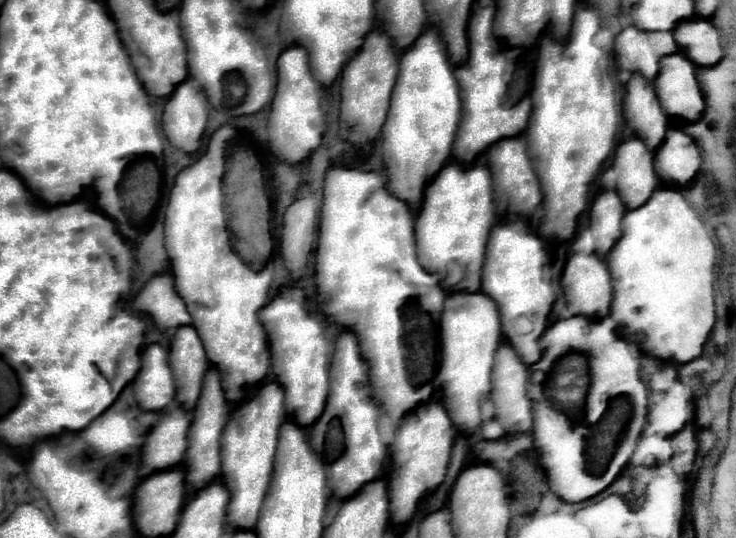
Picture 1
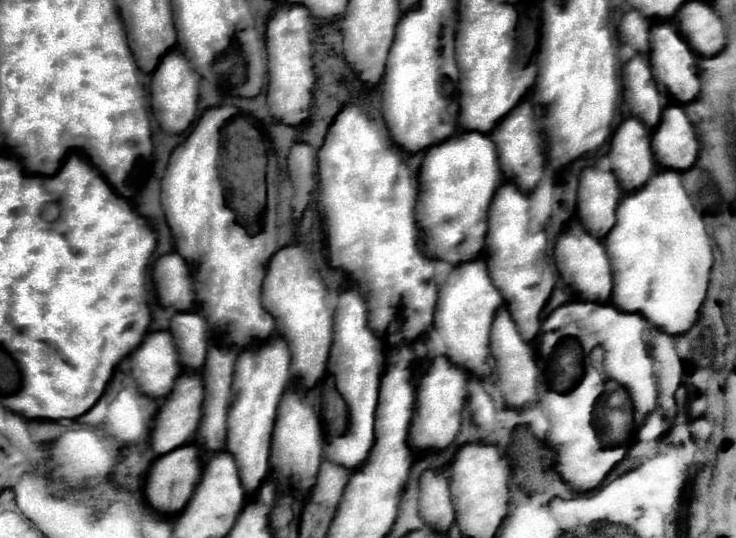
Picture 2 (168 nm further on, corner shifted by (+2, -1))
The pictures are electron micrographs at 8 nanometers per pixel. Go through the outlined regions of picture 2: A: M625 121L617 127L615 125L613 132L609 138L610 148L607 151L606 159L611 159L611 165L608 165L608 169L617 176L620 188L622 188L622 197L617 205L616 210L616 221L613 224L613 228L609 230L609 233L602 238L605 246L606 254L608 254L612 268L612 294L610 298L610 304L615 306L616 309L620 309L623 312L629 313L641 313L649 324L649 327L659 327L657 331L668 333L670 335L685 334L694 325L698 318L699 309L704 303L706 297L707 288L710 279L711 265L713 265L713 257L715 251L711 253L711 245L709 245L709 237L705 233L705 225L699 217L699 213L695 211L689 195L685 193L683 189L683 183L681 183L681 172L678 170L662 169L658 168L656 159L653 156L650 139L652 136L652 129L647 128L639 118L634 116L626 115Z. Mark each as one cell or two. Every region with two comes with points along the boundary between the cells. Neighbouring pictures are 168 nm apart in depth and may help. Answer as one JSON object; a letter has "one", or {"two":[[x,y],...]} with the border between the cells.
{"A":{"two":[[658,168],[639,188],[623,193]]}}

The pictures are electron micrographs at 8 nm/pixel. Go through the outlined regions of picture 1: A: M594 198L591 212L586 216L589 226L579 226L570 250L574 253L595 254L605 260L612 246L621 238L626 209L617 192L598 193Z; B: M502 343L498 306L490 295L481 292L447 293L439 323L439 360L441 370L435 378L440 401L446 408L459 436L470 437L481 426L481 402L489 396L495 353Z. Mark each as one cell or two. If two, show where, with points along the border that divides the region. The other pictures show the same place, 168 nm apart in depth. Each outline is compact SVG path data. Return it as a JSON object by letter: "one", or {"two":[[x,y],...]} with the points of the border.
{"A":"one","B":"one"}

